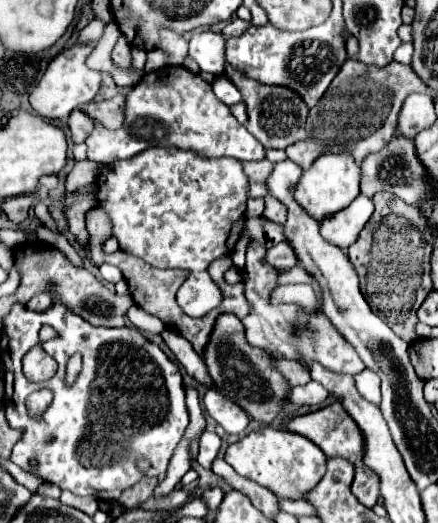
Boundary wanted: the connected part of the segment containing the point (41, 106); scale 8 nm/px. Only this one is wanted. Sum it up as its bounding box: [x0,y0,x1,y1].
[30,43,102,121]

